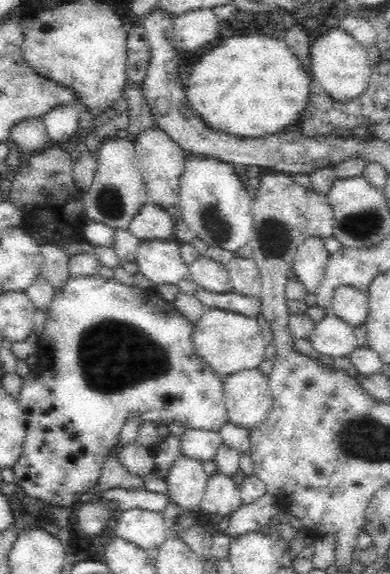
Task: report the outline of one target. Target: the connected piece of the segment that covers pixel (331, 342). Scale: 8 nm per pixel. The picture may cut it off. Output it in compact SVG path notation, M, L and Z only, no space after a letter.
M329 311L318 316L316 327L307 339L316 353L332 359L348 357L359 347L354 328Z

